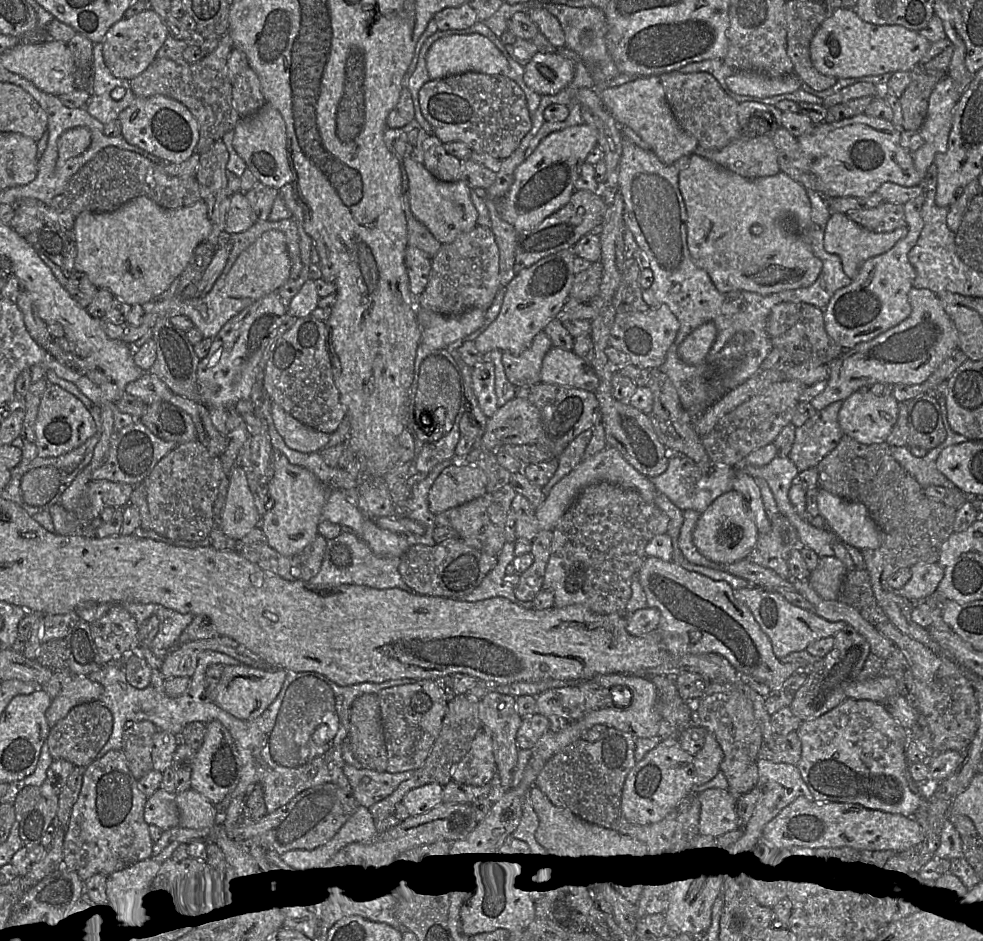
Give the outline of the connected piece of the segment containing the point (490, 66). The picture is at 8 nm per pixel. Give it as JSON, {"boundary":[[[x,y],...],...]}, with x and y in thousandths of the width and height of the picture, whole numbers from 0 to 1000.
{"boundary":[[[486,35],[457,37],[443,44],[433,58],[437,85],[449,84],[476,75],[497,80],[512,79],[517,66],[509,53],[493,38]]]}

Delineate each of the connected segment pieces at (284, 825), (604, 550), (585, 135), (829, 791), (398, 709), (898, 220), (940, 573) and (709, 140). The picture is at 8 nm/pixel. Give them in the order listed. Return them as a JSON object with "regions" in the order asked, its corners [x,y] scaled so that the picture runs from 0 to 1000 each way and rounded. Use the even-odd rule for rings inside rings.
{"regions":[[[[331,832],[331,833],[327,833],[325,835],[320,835],[318,837],[315,837],[313,840],[306,842],[301,847],[299,847],[293,854],[285,858],[284,860],[282,860],[280,863],[278,863],[276,865],[270,866],[264,871],[256,872],[256,871],[249,870],[249,869],[247,869],[247,864],[246,864],[246,871],[240,876],[240,878],[237,880],[237,882],[234,885],[232,885],[230,883],[230,886],[235,893],[237,893],[243,897],[247,897],[247,898],[252,899],[254,901],[273,901],[274,903],[277,903],[277,904],[279,904],[281,906],[285,906],[285,908],[289,908],[291,905],[295,905],[298,903],[320,902],[320,901],[327,900],[327,899],[333,897],[335,894],[337,894],[339,892],[339,889],[351,877],[351,875],[356,870],[356,868],[363,862],[364,858],[365,858],[365,854],[362,851],[362,849],[358,843],[349,840],[348,837],[346,837],[345,835],[343,835],[339,832]]],[[[608,512],[596,516],[591,521],[586,531],[563,562],[561,589],[555,603],[551,626],[558,626],[563,628],[564,645],[572,646],[580,643],[591,643],[608,652],[629,652],[631,655],[638,654],[637,642],[643,631],[642,620],[644,613],[649,609],[658,593],[656,581],[658,577],[667,569],[679,565],[680,556],[680,548],[666,535],[657,533],[647,521],[636,520],[619,512]]],[[[596,131],[554,145],[524,181],[523,193],[509,216],[511,233],[519,237],[527,249],[531,249],[540,245],[573,220],[585,203],[584,196],[592,174],[607,152],[607,138]]],[[[862,742],[851,751],[839,758],[838,760],[818,766],[810,777],[816,792],[815,806],[810,813],[817,830],[823,837],[828,851],[831,853],[863,853],[872,854],[886,861],[895,861],[906,865],[916,865],[921,868],[928,868],[931,862],[936,857],[940,841],[929,840],[924,832],[924,809],[921,803],[922,792],[926,785],[925,778],[920,775],[901,755],[897,747],[892,747],[885,744],[872,744]]],[[[429,723],[391,732],[385,738],[395,801],[394,820],[407,821],[428,816],[446,785],[456,757],[456,745],[444,724]]],[[[901,214],[888,221],[865,223],[861,228],[887,247],[905,247],[922,240],[920,218]]],[[[933,598],[926,605],[926,616],[913,630],[928,640],[945,635],[960,613],[960,605],[954,598]]],[[[691,74],[670,80],[679,109],[695,138],[709,148],[717,158],[734,158],[755,145],[751,129],[752,109],[741,102],[720,77],[693,78]]]]}

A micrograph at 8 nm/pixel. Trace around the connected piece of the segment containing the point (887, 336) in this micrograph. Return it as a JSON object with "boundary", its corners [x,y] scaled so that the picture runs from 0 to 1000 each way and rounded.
{"boundary":[[[928,305],[924,311],[924,319],[928,329],[920,341],[884,362],[873,365],[868,370],[859,372],[855,378],[842,387],[843,400],[840,404],[840,411],[824,427],[830,436],[835,436],[850,426],[858,427],[867,418],[881,413],[891,407],[936,409],[963,379],[976,371],[973,348],[952,312],[944,307]]]}

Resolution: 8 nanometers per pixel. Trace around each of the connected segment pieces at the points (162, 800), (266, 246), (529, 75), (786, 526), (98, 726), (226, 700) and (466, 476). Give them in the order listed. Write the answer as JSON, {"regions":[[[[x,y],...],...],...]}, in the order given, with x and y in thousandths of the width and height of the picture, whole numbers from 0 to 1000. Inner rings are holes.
{"regions":[[[[161,838],[148,854],[146,871],[151,877],[158,877],[165,883],[182,879],[182,861],[178,842]]],[[[273,244],[249,265],[230,292],[227,310],[236,317],[262,319],[281,310],[295,293],[296,275],[293,269],[291,251],[285,244]]],[[[546,54],[533,70],[532,85],[549,102],[565,101],[581,87],[584,77],[584,68],[570,57]]],[[[792,544],[790,550],[783,554],[784,563],[778,567],[771,566],[771,574],[759,594],[787,607],[796,614],[804,614],[804,588],[807,583],[815,584],[818,580],[814,577],[811,563],[800,548]]],[[[103,745],[78,749],[52,773],[48,784],[50,799],[55,808],[65,807],[75,814],[89,815],[99,807],[99,801],[110,787],[114,774],[114,759]]],[[[248,706],[228,707],[225,721],[217,733],[217,745],[222,751],[246,765],[264,761],[282,742],[292,721],[289,712],[273,714]]],[[[464,489],[439,515],[435,526],[436,541],[445,547],[478,533],[494,524],[494,515],[495,506],[488,496],[474,489]]]]}

